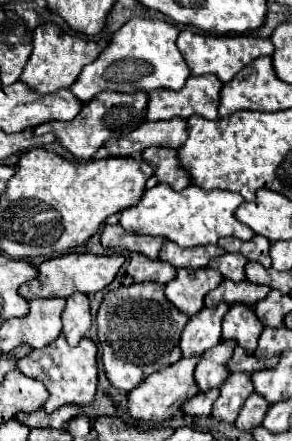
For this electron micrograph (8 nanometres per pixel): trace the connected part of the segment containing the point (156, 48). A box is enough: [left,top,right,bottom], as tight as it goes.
[70,17,190,103]

